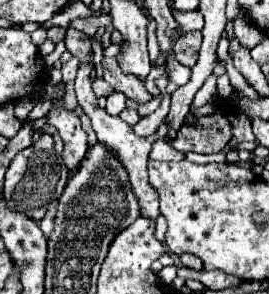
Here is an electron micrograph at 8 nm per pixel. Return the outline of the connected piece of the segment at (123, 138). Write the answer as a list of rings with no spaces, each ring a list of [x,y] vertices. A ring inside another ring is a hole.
[[[82,62],[80,68],[78,68],[76,82],[74,82],[74,90],[76,90],[78,104],[80,104],[80,108],[84,110],[84,114],[92,120],[92,128],[94,128],[94,132],[98,134],[98,142],[100,142],[102,146],[110,148],[110,152],[114,152],[114,156],[118,156],[120,164],[126,168],[126,172],[128,172],[128,176],[130,176],[130,184],[132,184],[132,188],[134,188],[134,196],[136,196],[136,200],[138,200],[138,204],[140,204],[142,216],[144,216],[144,218],[150,218],[150,220],[156,220],[156,218],[160,216],[160,212],[158,212],[160,202],[158,202],[158,194],[154,192],[154,188],[152,188],[150,182],[148,182],[146,164],[148,164],[148,152],[152,150],[152,144],[154,144],[158,138],[164,138],[164,134],[170,132],[170,130],[166,128],[166,122],[164,122],[164,124],[156,130],[156,134],[146,136],[146,138],[140,138],[140,136],[134,134],[132,126],[128,126],[122,118],[114,118],[114,116],[110,116],[106,110],[98,108],[98,100],[96,100],[96,94],[92,92],[92,80],[90,80],[90,72],[92,72],[92,70],[94,70],[94,68],[92,68],[90,62]]]

